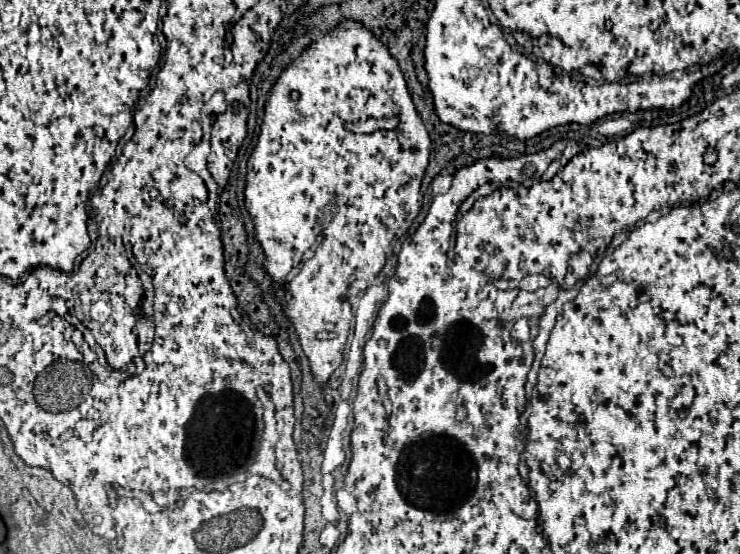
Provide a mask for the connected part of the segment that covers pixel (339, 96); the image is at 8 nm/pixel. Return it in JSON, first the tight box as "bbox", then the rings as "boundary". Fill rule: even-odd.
{"bbox":[245,19,430,341],"boundary":[[[345,19],[327,29],[303,49],[271,87],[259,141],[247,161],[245,209],[253,219],[255,239],[263,247],[263,267],[271,283],[285,287],[291,295],[287,307],[295,309],[311,331],[335,333],[341,341],[347,341],[353,319],[351,299],[357,299],[379,275],[397,229],[409,219],[411,209],[417,207],[430,145],[399,65],[361,21]],[[391,115],[399,119],[395,133],[357,135],[343,127],[345,121]]]}

